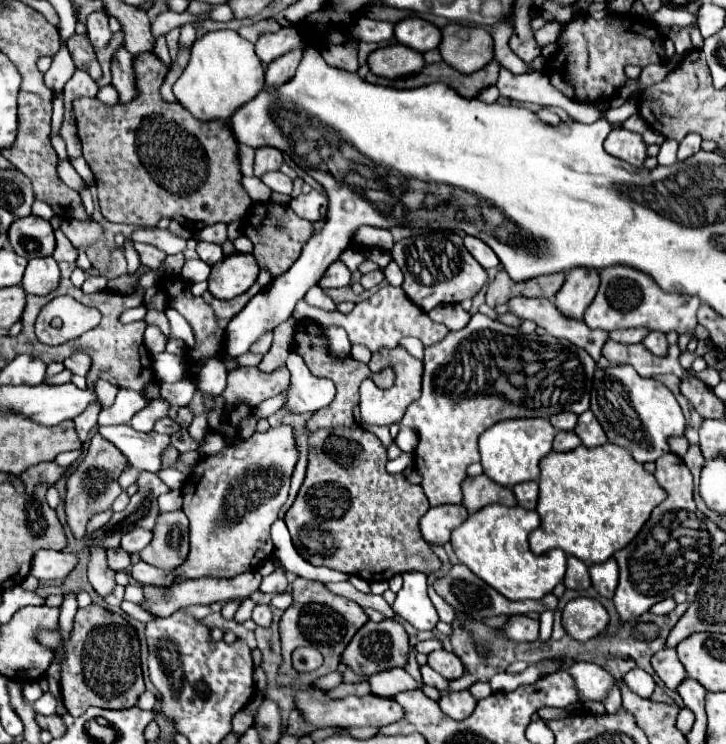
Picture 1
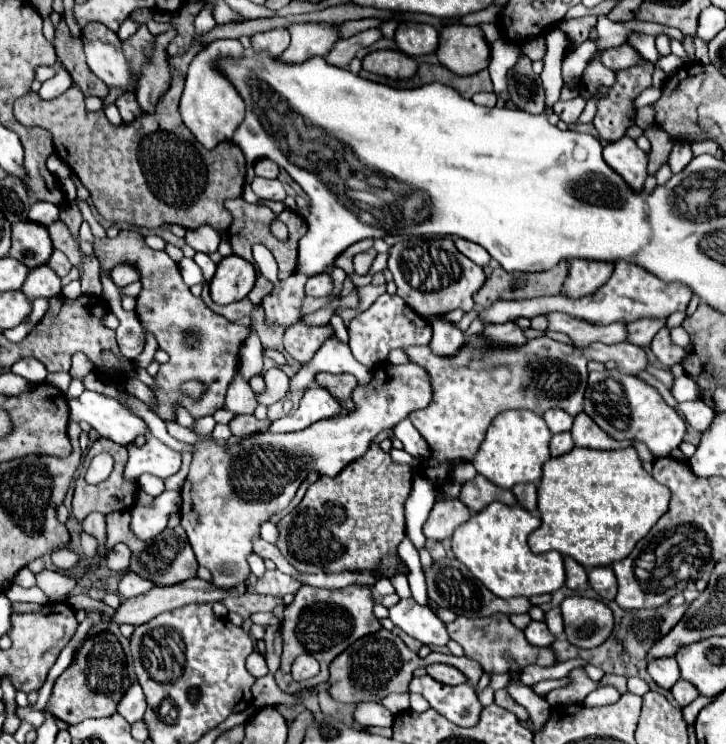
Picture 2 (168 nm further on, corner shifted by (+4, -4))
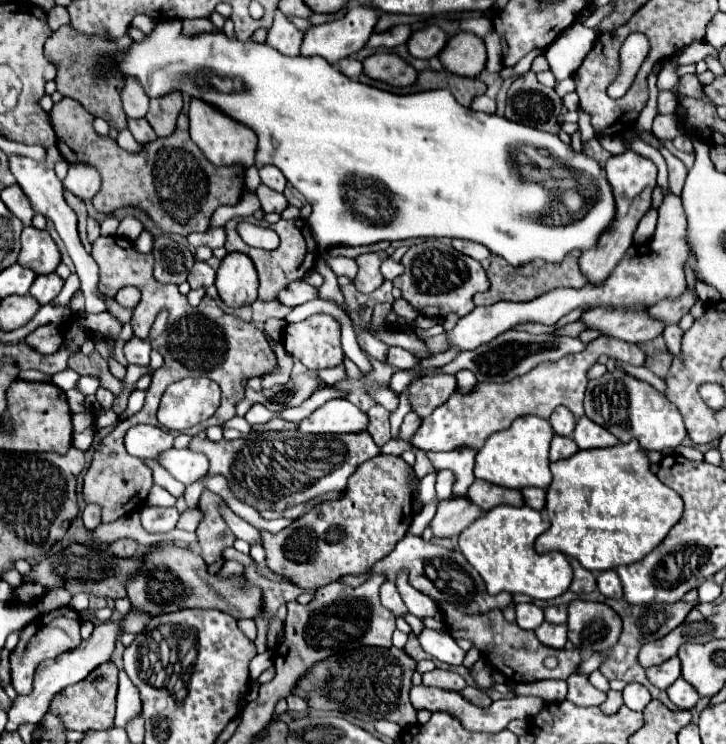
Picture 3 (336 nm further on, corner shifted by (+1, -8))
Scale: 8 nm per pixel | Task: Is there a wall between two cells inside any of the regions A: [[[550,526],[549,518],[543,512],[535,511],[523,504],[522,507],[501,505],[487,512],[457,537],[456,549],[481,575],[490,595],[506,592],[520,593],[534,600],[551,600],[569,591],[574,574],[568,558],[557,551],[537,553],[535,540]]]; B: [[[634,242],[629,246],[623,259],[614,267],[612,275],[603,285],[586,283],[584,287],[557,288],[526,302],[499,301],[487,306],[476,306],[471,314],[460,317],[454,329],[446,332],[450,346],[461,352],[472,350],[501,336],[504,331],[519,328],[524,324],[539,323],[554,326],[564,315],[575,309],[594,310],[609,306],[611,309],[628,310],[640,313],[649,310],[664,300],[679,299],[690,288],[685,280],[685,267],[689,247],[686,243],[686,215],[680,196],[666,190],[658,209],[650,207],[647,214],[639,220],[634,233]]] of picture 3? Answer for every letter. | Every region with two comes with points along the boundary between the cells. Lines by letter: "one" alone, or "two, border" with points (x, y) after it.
A: one
B: two, border (658, 209), (656, 225), (651, 238), (644, 242), (633, 242)

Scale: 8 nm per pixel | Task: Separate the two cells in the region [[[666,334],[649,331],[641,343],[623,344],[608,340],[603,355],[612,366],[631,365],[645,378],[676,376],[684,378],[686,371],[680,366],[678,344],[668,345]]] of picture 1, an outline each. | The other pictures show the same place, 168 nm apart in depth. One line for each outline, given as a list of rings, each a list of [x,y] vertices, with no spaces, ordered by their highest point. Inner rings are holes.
[[[649,331],[642,339],[642,345],[647,347],[647,351],[653,353],[656,356],[667,355],[667,349],[669,345],[667,344],[666,334],[661,333],[661,331]]]
[[[608,340],[603,348],[603,355],[606,359],[609,359],[609,364],[612,366],[631,365],[638,375],[645,378],[655,378],[660,376],[676,376],[684,378],[686,371],[680,366],[679,355],[681,355],[678,344],[669,345],[667,349],[667,355],[656,356],[652,352],[647,351],[647,347],[642,343],[637,344],[623,344],[617,343],[617,341]]]

